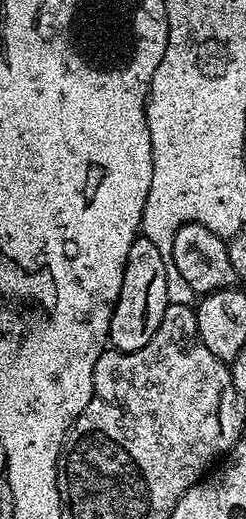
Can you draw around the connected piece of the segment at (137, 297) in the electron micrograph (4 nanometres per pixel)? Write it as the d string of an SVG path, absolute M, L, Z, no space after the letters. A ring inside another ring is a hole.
M138 236L129 247L129 259L125 263L125 275L121 279L121 295L115 304L111 316L110 344L120 353L132 353L149 339L161 327L161 319L168 307L167 292L165 291L165 263L159 249L149 243L145 236Z

